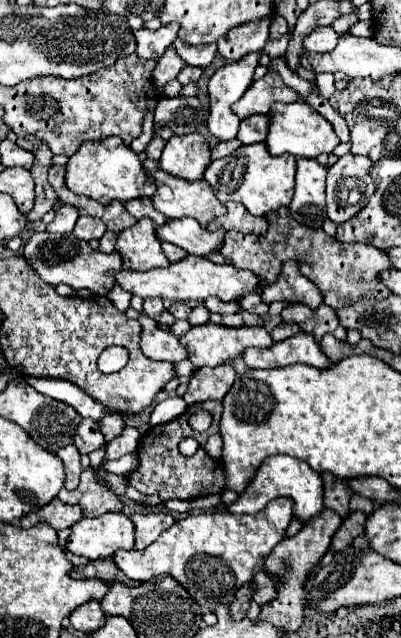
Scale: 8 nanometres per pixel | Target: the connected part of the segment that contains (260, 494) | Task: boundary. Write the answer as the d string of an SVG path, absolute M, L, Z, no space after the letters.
M271 455L257 469L253 483L249 483L249 487L237 497L237 501L233 501L227 507L227 511L229 513L259 513L275 497L291 497L295 501L295 517L299 517L303 523L307 523L309 519L313 519L313 515L319 515L323 509L321 477L307 463L301 463L297 457L289 457L289 455L275 455L273 457Z

